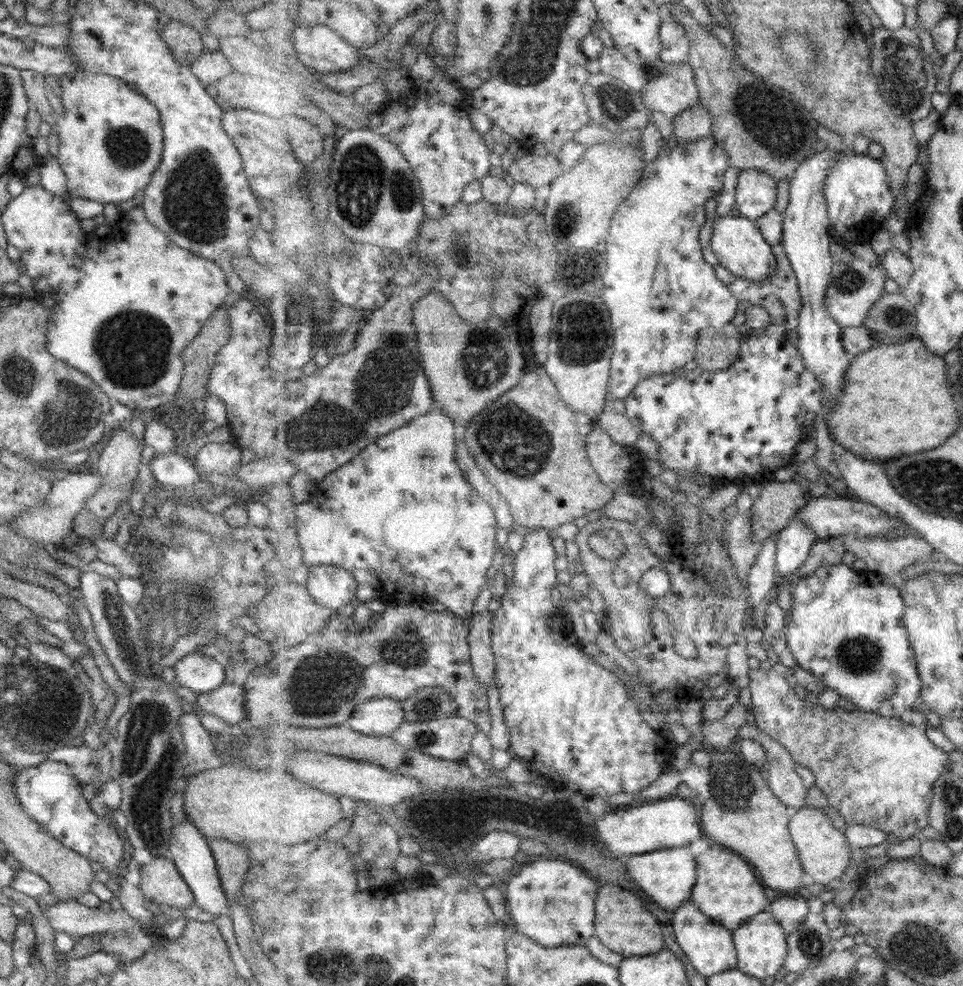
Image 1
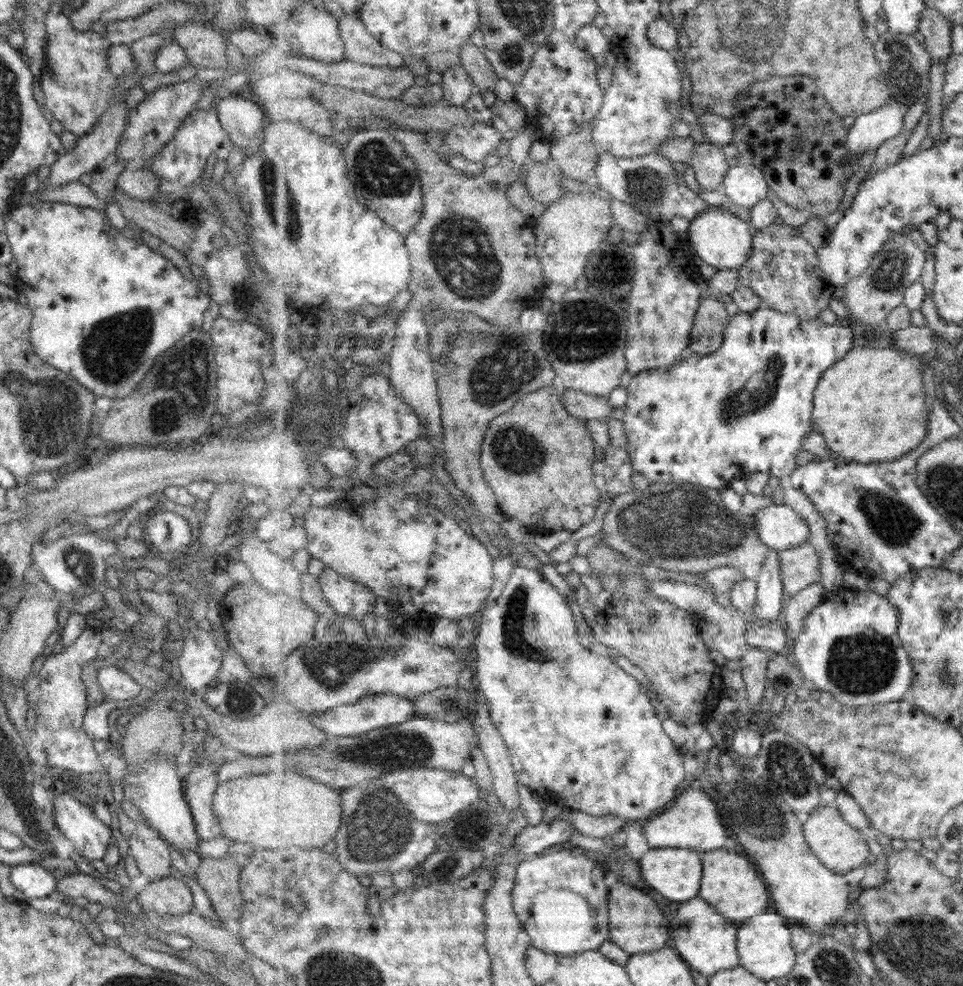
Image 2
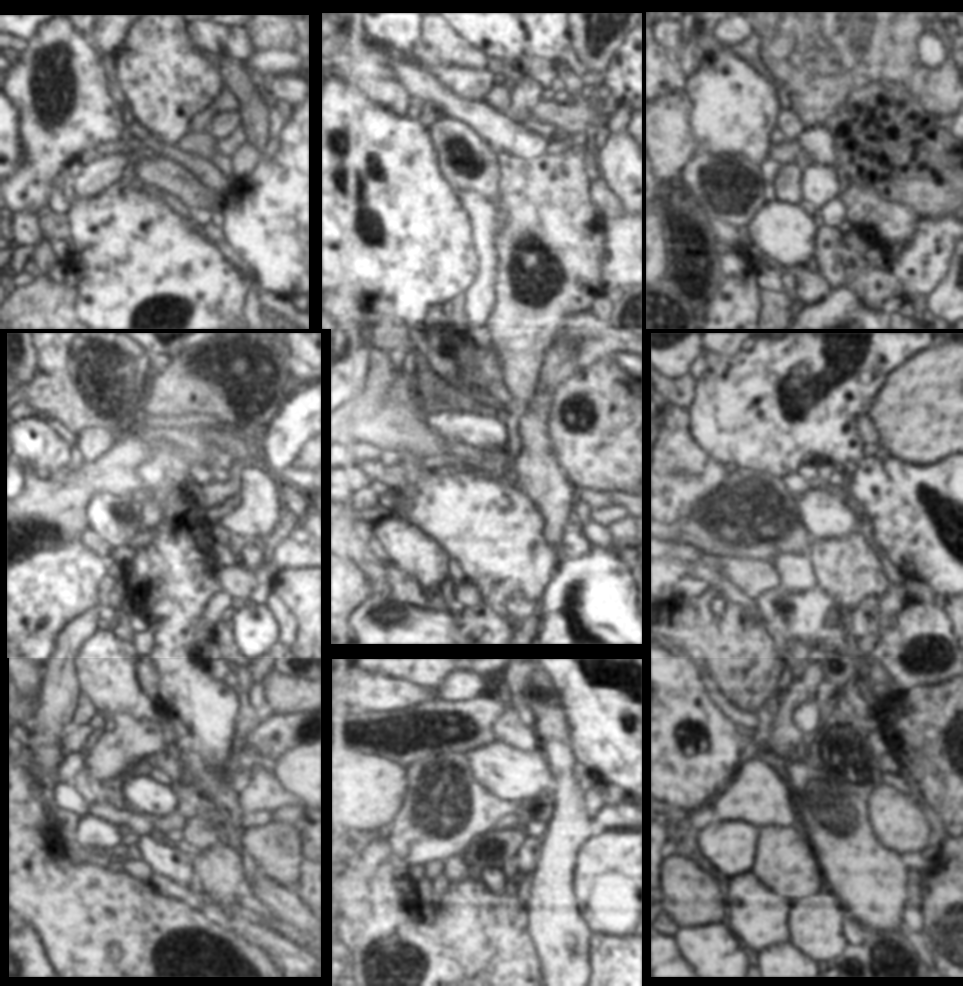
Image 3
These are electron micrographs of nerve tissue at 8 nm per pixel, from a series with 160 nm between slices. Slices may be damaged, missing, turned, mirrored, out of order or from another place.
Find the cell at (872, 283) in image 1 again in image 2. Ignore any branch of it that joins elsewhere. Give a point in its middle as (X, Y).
(871, 298)

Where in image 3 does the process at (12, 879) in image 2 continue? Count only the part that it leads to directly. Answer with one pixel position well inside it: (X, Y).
(93, 832)

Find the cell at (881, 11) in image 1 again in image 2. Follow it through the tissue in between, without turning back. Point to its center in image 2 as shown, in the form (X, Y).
(904, 8)

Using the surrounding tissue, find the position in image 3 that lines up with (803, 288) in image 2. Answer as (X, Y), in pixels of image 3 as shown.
(873, 290)

